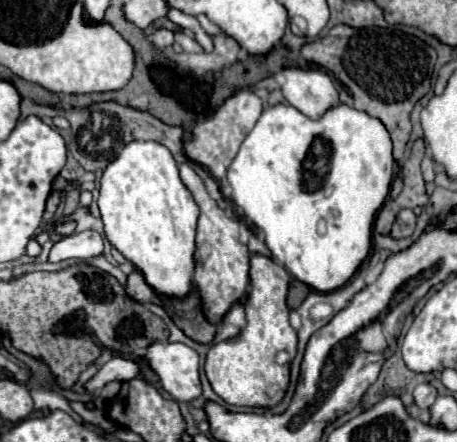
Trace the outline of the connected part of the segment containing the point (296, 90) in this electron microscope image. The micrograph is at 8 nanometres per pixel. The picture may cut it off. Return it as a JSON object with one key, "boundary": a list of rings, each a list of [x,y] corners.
{"boundary":[[[285,68],[281,74],[285,76],[285,84],[281,86],[283,96],[305,116],[319,120],[329,108],[341,104],[339,92],[333,84],[335,80],[324,69]]]}

